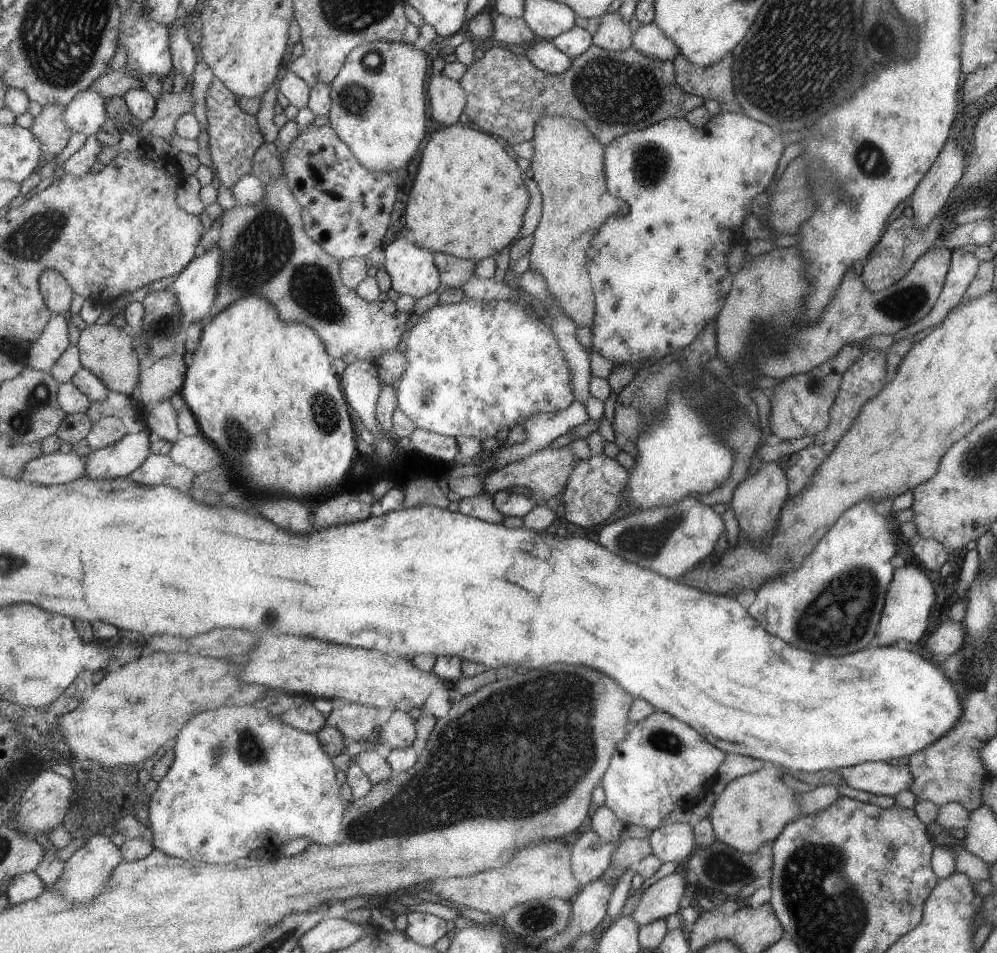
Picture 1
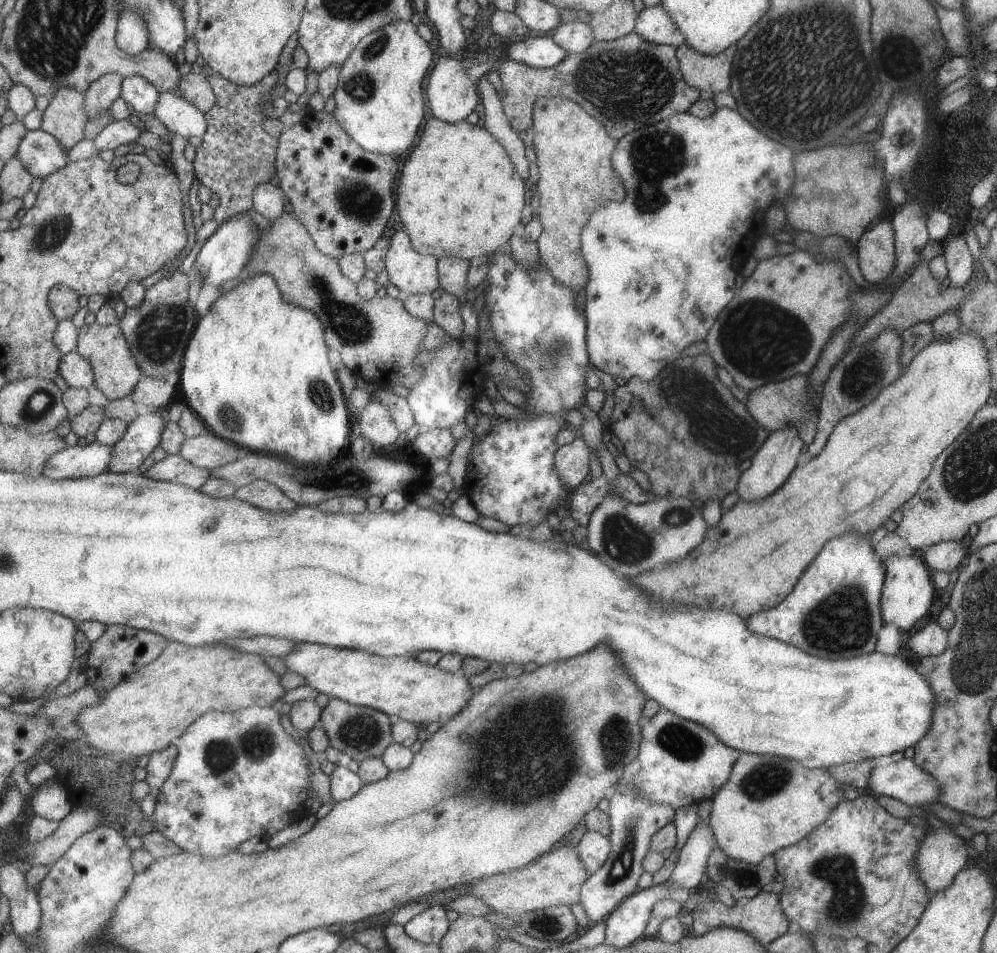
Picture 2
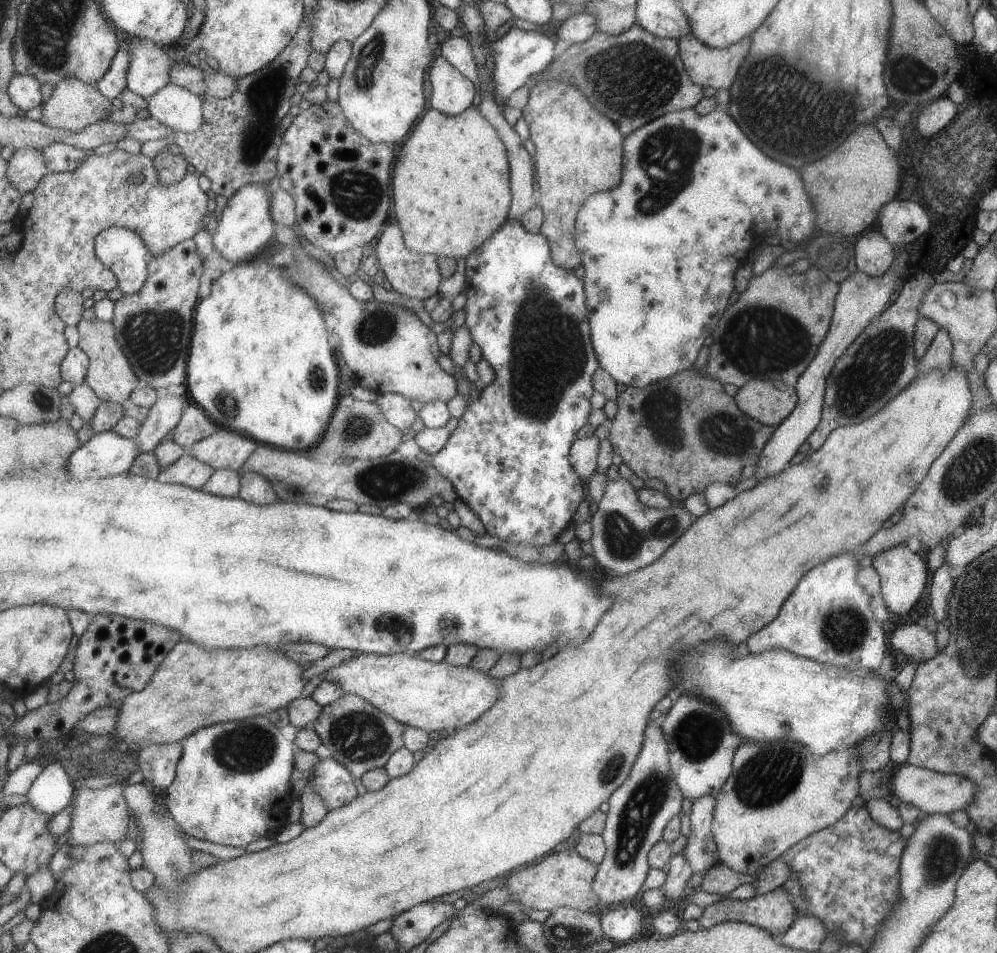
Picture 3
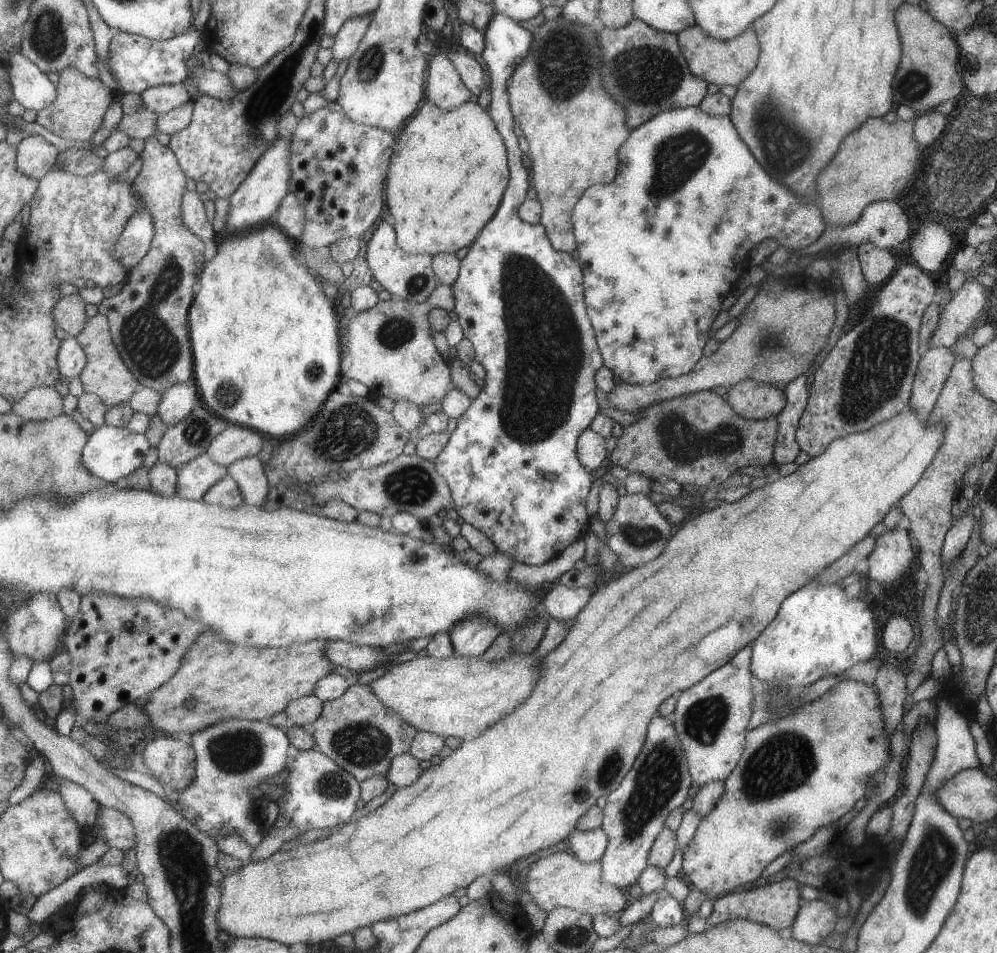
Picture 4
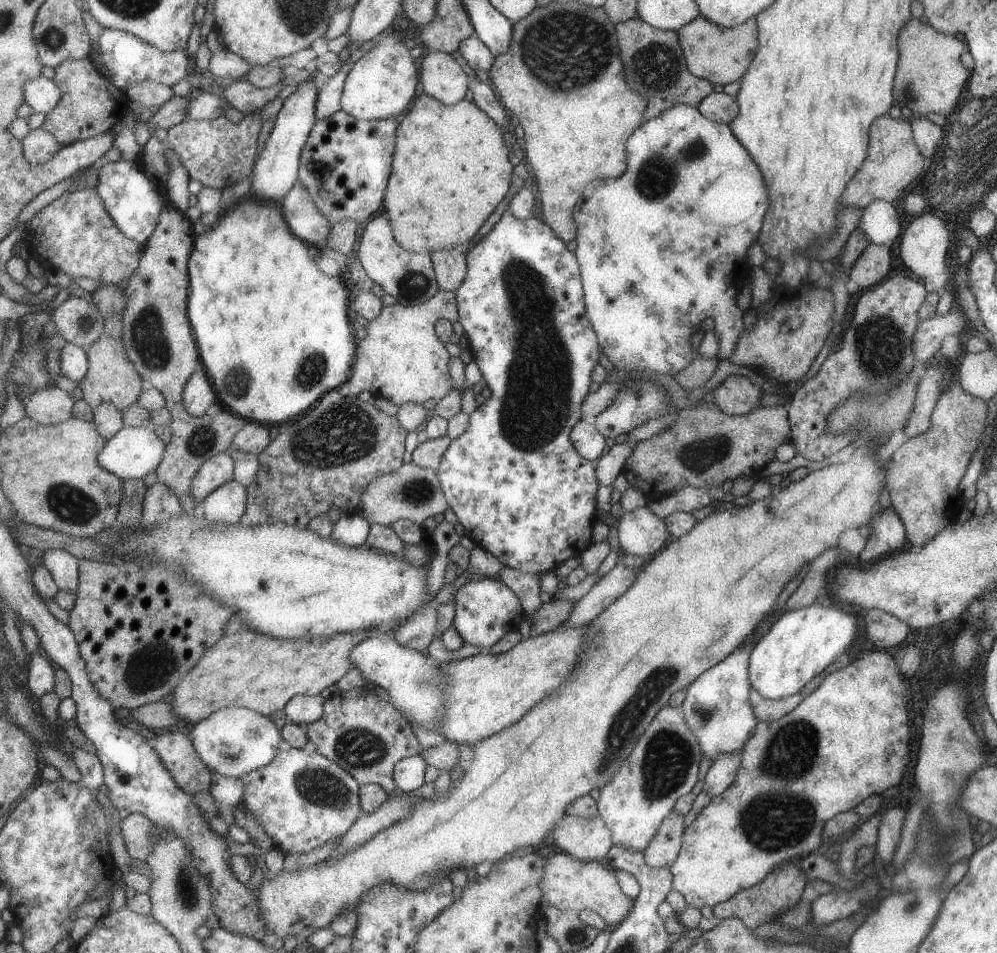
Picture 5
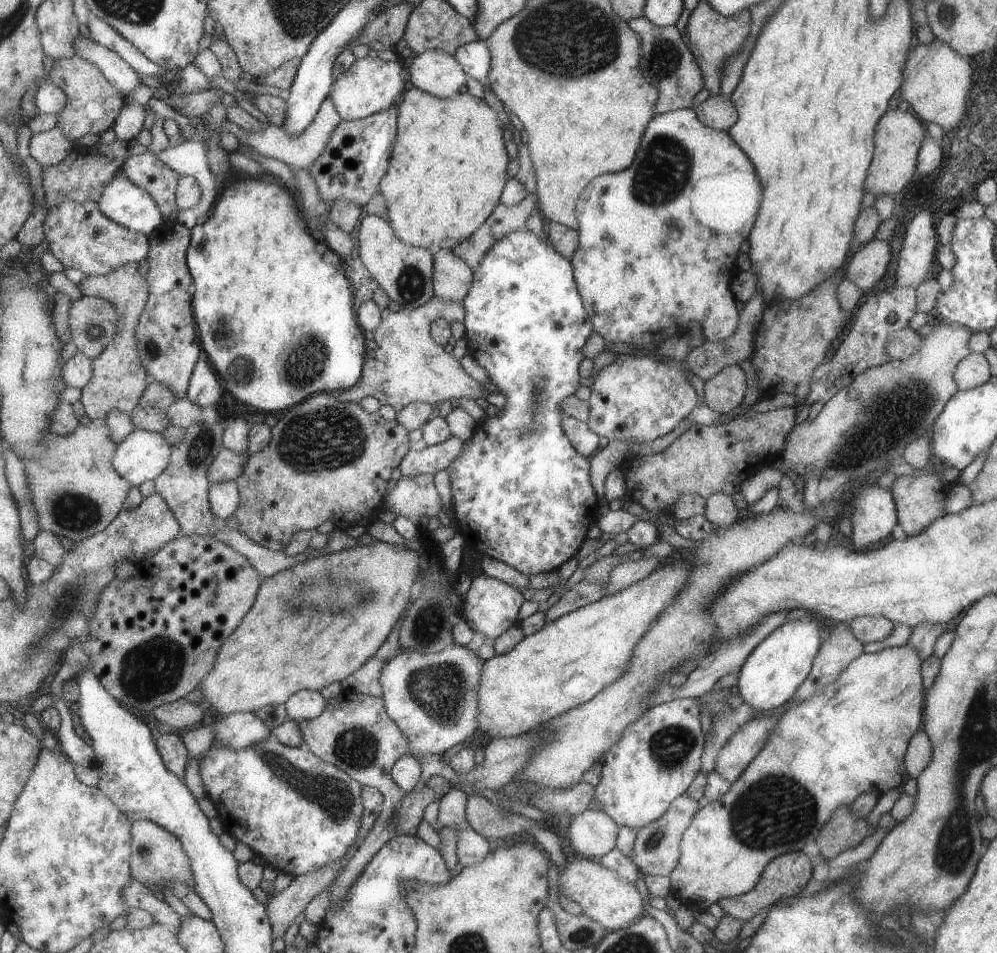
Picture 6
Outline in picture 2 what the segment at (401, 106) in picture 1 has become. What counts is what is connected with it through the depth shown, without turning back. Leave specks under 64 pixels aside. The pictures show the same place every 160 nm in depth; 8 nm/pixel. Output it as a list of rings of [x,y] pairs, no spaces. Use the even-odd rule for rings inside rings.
[[[403,20],[391,22],[359,42],[340,71],[334,116],[362,148],[396,159],[413,148],[427,114],[423,82],[433,64],[434,50],[413,22]]]

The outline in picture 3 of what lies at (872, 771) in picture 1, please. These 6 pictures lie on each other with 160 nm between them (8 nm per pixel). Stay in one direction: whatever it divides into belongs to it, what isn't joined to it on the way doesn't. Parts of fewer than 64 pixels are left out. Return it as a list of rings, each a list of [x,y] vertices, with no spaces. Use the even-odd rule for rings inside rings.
[[[911,765],[901,766],[894,770],[891,777],[892,792],[900,802],[908,802],[916,806],[923,814],[941,813],[948,815],[955,810],[964,810],[974,800],[978,787],[970,779],[955,773],[938,773]]]

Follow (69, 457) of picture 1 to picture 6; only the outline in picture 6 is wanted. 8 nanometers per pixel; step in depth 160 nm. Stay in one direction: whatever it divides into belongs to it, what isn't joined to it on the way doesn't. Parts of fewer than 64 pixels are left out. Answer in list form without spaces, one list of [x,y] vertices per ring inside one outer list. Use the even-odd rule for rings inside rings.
[[[136,428],[123,442],[118,443],[113,464],[123,478],[126,478],[133,486],[139,486],[147,480],[155,481],[165,472],[171,462],[172,448],[162,433]]]

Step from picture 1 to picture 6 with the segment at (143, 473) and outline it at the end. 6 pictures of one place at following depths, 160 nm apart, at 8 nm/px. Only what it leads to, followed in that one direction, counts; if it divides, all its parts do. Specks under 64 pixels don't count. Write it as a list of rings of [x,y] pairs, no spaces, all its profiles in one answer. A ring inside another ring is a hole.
[[[224,448],[210,466],[210,481],[213,483],[223,481],[237,481],[246,471],[249,455],[239,451]]]

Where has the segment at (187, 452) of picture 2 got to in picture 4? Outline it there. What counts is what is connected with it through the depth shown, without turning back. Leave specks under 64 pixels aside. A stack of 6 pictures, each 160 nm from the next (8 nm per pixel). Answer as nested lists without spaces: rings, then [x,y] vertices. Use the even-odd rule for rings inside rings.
[[[231,424],[214,442],[211,442],[207,456],[229,468],[233,462],[243,458],[255,457],[264,446],[263,436],[250,427]]]

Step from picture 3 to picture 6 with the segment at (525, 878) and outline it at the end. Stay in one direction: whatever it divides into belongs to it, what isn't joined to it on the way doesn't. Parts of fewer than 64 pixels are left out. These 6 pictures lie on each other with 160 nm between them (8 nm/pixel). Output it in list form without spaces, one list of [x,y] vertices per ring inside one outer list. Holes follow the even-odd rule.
[[[569,855],[568,860],[565,870],[559,872],[561,895],[577,901],[583,907],[582,913],[597,921],[606,932],[622,929],[643,914],[643,900],[633,883],[621,880],[613,869],[603,868],[597,860],[578,855]]]

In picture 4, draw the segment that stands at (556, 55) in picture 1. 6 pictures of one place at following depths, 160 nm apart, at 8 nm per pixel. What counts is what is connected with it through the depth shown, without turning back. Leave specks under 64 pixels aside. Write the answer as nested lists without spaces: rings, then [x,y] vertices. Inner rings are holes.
[[[497,13],[495,14],[495,18],[491,18],[491,24],[489,28],[487,28],[486,32],[486,48],[481,56],[483,64],[487,66],[487,70],[489,71],[489,78],[491,78],[491,91],[492,91],[492,99],[491,103],[488,107],[488,112],[495,120],[495,123],[498,126],[499,133],[503,136],[503,139],[506,140],[506,146],[508,149],[508,156],[510,159],[510,170],[511,170],[511,180],[510,185],[507,188],[507,192],[503,197],[502,206],[499,208],[498,214],[495,214],[495,218],[487,224],[486,229],[483,230],[482,234],[477,238],[476,242],[470,246],[470,249],[466,255],[466,257],[462,260],[462,268],[460,272],[459,279],[455,282],[453,286],[455,297],[456,297],[456,306],[455,311],[458,316],[458,322],[464,332],[464,338],[471,340],[471,344],[475,348],[476,353],[476,361],[480,363],[485,371],[485,384],[481,390],[481,394],[473,400],[473,404],[471,407],[461,418],[459,419],[458,428],[452,433],[450,442],[447,444],[446,450],[443,450],[443,453],[436,459],[436,468],[439,474],[441,474],[444,478],[447,478],[447,482],[449,482],[449,487],[452,491],[453,500],[455,502],[455,510],[458,512],[458,515],[461,516],[464,521],[466,521],[469,525],[472,525],[475,529],[480,531],[481,533],[487,534],[493,542],[495,542],[495,547],[502,551],[509,559],[516,561],[516,563],[524,563],[529,564],[530,566],[542,566],[551,560],[557,559],[575,540],[579,540],[581,536],[585,536],[585,534],[589,533],[589,524],[587,524],[587,512],[585,512],[585,496],[587,496],[587,490],[589,490],[589,486],[591,486],[591,474],[583,468],[583,464],[579,461],[579,456],[577,454],[577,446],[579,438],[581,434],[583,434],[583,430],[586,430],[590,424],[591,420],[594,420],[595,414],[597,414],[597,406],[601,406],[602,404],[597,404],[597,396],[595,396],[595,374],[597,370],[599,370],[599,366],[601,366],[601,352],[597,350],[598,346],[595,346],[595,340],[597,338],[593,338],[593,327],[589,324],[589,316],[587,312],[585,312],[586,304],[583,304],[583,296],[585,295],[585,284],[583,283],[583,268],[578,260],[575,260],[571,254],[567,254],[567,252],[559,252],[559,250],[555,250],[553,244],[550,242],[550,236],[547,233],[546,227],[539,225],[534,225],[529,222],[524,222],[522,220],[522,215],[520,214],[520,208],[523,204],[527,201],[527,198],[532,194],[529,188],[531,188],[531,174],[527,172],[527,168],[525,168],[525,164],[523,164],[523,152],[521,152],[521,146],[519,146],[519,136],[515,134],[515,130],[513,130],[513,124],[515,124],[515,112],[513,112],[513,108],[511,108],[511,98],[509,98],[509,86],[511,86],[511,78],[513,78],[513,74],[515,74],[515,70],[517,70],[517,66],[521,66],[523,64],[523,60],[525,60],[525,56],[529,54],[529,50],[531,50],[531,46],[533,46],[533,38],[535,38],[533,32],[529,32],[527,28],[523,28],[521,24],[517,24],[515,20],[512,20],[509,16]]]

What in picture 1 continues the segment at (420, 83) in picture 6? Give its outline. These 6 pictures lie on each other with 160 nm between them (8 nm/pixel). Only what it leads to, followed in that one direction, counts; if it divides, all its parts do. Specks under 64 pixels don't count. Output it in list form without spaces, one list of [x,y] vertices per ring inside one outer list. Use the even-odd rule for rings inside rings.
[[[442,73],[430,78],[428,87],[432,118],[440,126],[455,126],[467,107],[467,92],[457,80],[451,80]]]

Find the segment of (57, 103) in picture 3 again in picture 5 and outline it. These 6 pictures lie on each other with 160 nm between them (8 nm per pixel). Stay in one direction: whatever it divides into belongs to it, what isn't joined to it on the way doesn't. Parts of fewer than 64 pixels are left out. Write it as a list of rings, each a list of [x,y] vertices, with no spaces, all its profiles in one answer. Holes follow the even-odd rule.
[[[91,56],[84,59],[69,57],[55,69],[53,80],[62,90],[62,100],[47,113],[42,128],[54,134],[63,146],[111,131],[130,110],[128,94],[99,73]]]

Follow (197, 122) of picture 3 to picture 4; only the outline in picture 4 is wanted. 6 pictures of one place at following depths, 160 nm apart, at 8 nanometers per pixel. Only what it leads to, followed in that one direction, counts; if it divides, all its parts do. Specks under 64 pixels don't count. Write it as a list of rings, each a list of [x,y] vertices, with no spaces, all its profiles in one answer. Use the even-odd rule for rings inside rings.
[[[182,83],[149,88],[141,94],[141,97],[145,108],[159,116],[167,115],[169,112],[181,108],[183,104],[191,102],[189,92],[185,90]]]

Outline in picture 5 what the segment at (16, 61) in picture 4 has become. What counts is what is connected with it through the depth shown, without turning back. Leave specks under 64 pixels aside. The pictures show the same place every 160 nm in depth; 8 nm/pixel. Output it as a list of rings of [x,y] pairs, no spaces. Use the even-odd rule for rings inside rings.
[[[43,77],[31,79],[24,86],[26,104],[37,113],[51,112],[62,100],[62,90],[52,79]]]

